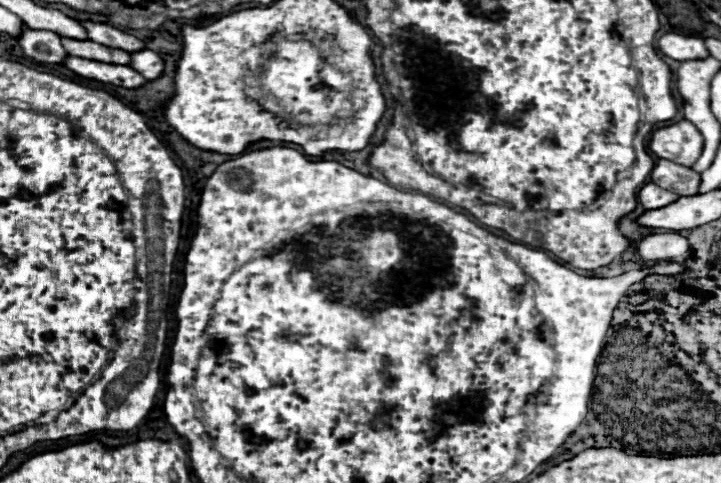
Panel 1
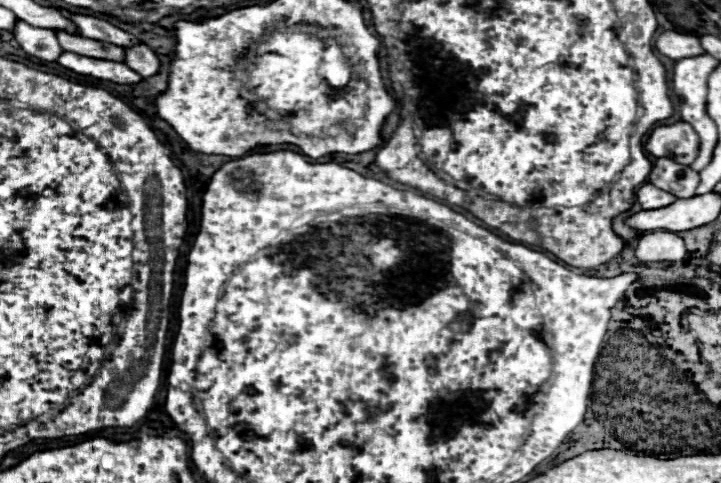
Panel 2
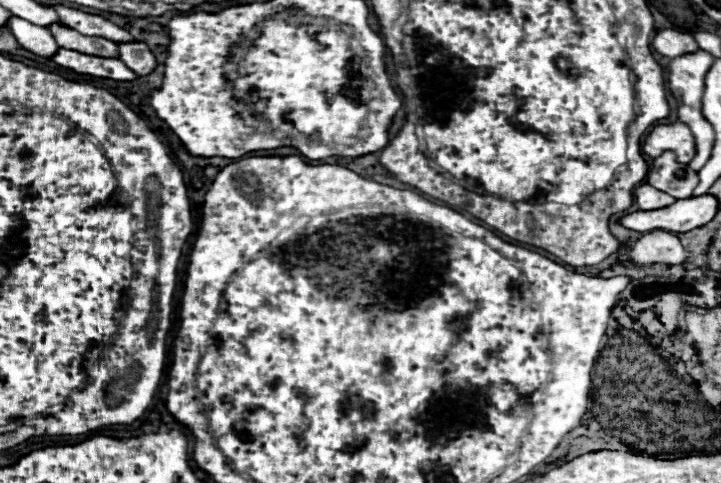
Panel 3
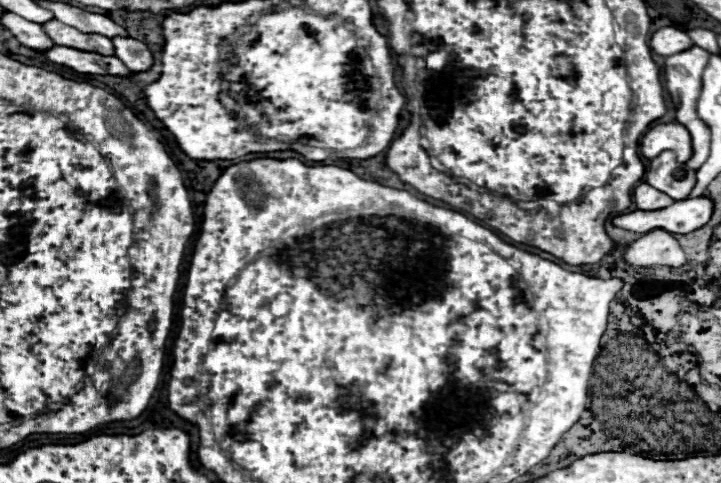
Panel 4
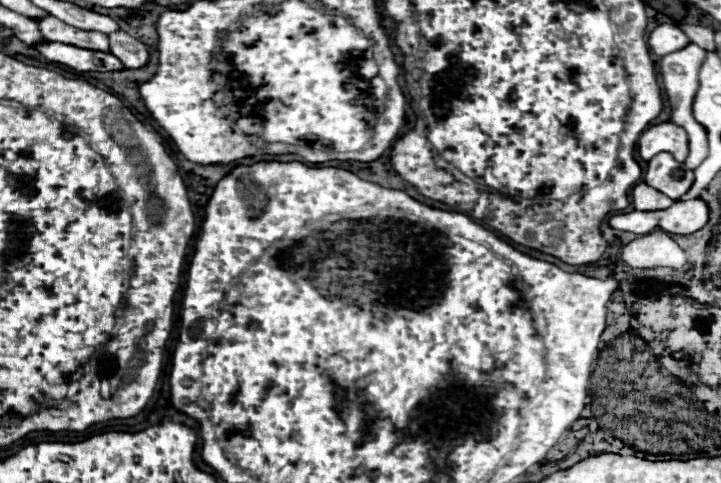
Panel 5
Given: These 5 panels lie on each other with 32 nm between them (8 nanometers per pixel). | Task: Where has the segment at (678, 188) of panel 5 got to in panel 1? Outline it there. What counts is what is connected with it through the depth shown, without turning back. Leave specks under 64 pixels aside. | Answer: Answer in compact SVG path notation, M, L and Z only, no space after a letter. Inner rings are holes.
M658 160L650 174L650 180L664 190L672 190L678 196L694 196L698 194L700 174L692 168L682 168L670 160Z

